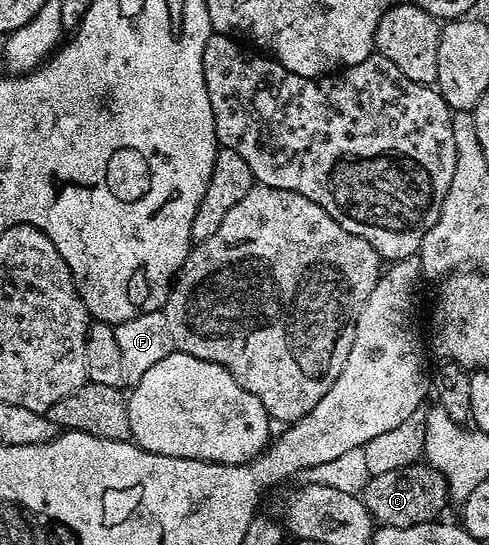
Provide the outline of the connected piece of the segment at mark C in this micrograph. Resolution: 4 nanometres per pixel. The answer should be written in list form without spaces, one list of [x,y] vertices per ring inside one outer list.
[[[428,464],[395,468],[372,476],[368,481],[359,497],[378,527],[411,528],[415,524],[434,521],[440,515],[437,513],[450,501],[444,476]]]

